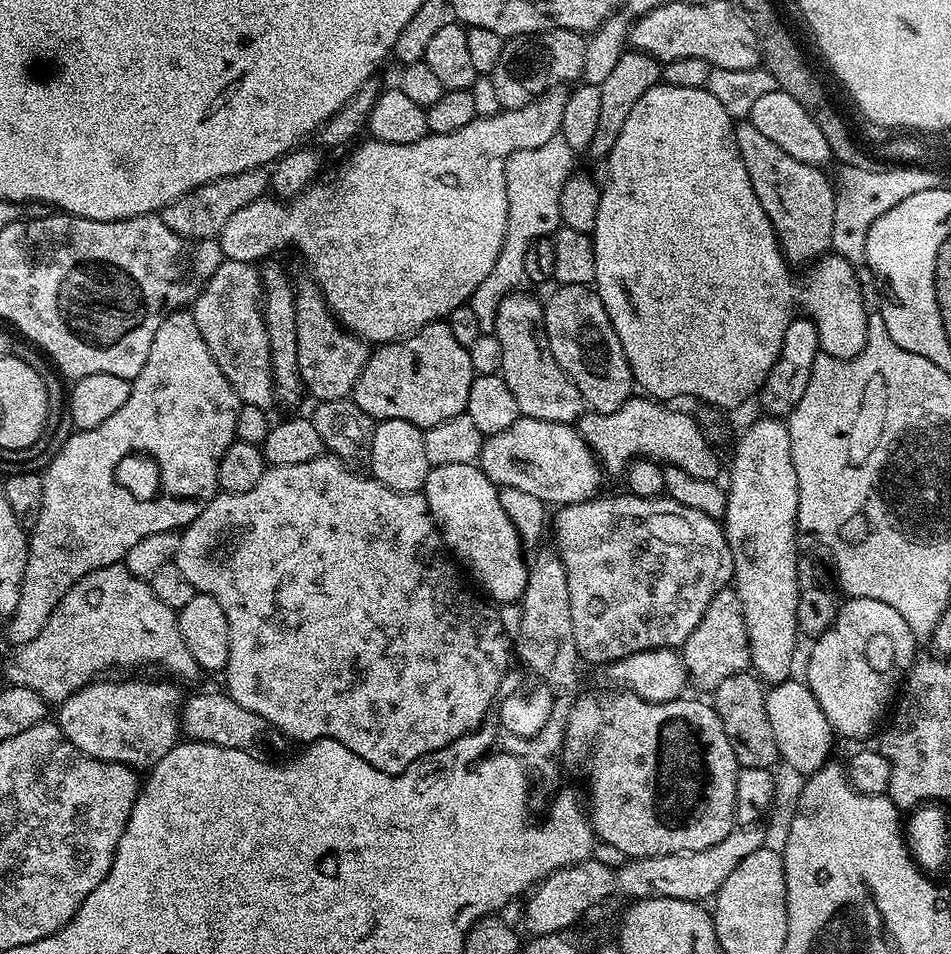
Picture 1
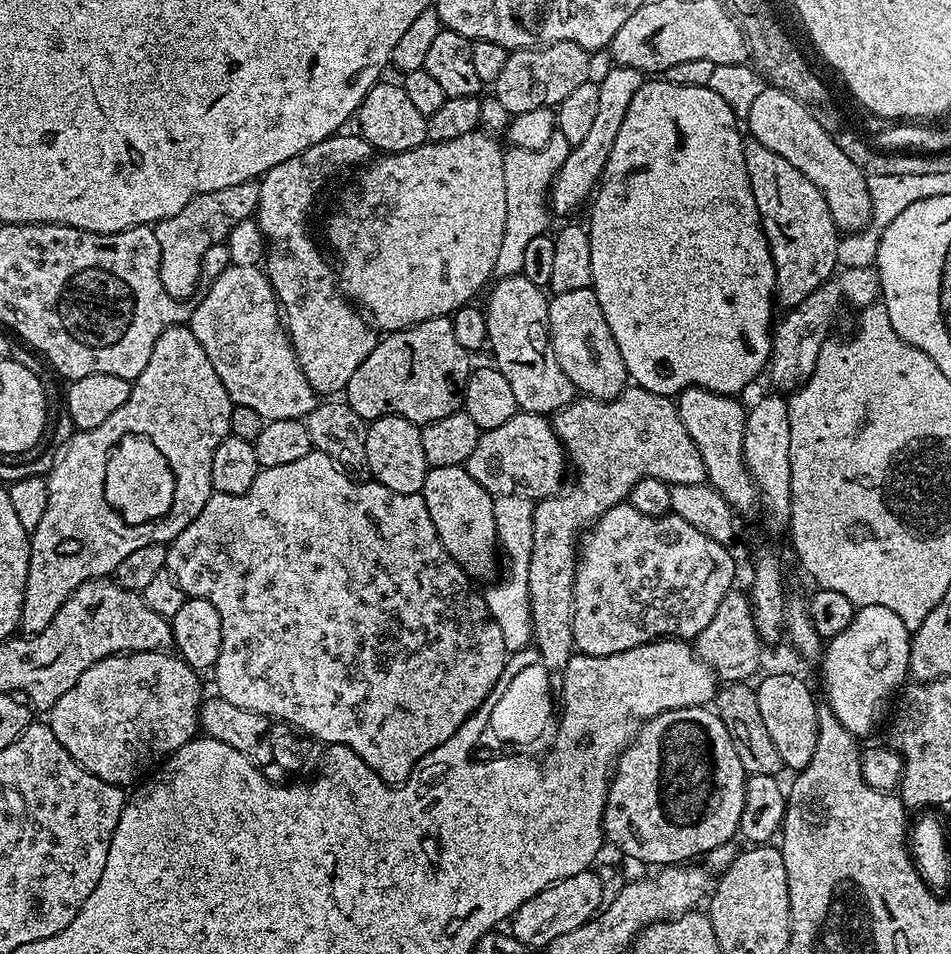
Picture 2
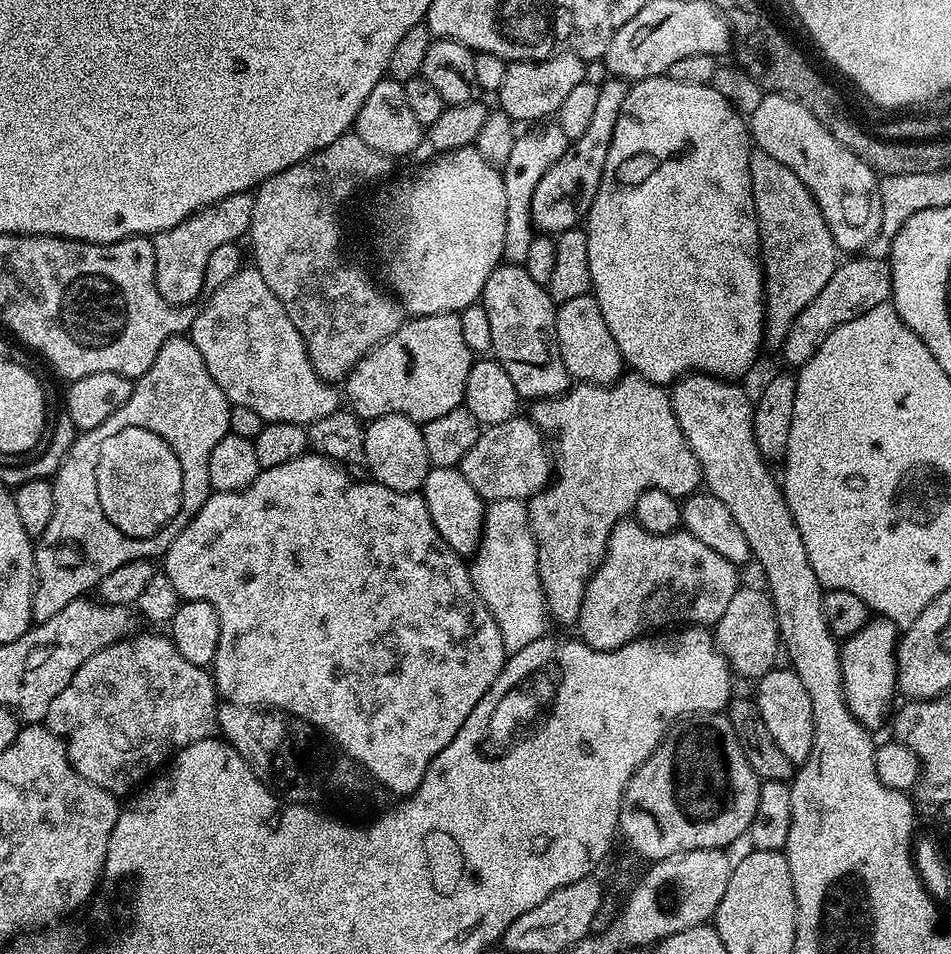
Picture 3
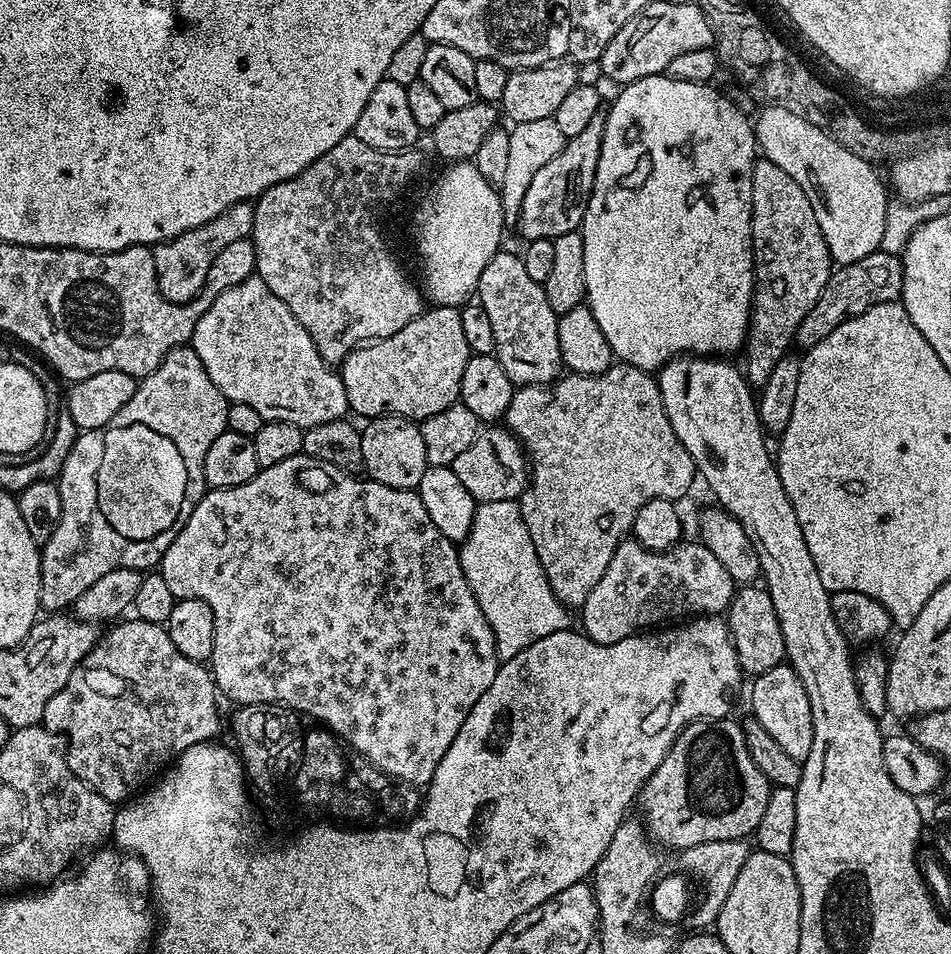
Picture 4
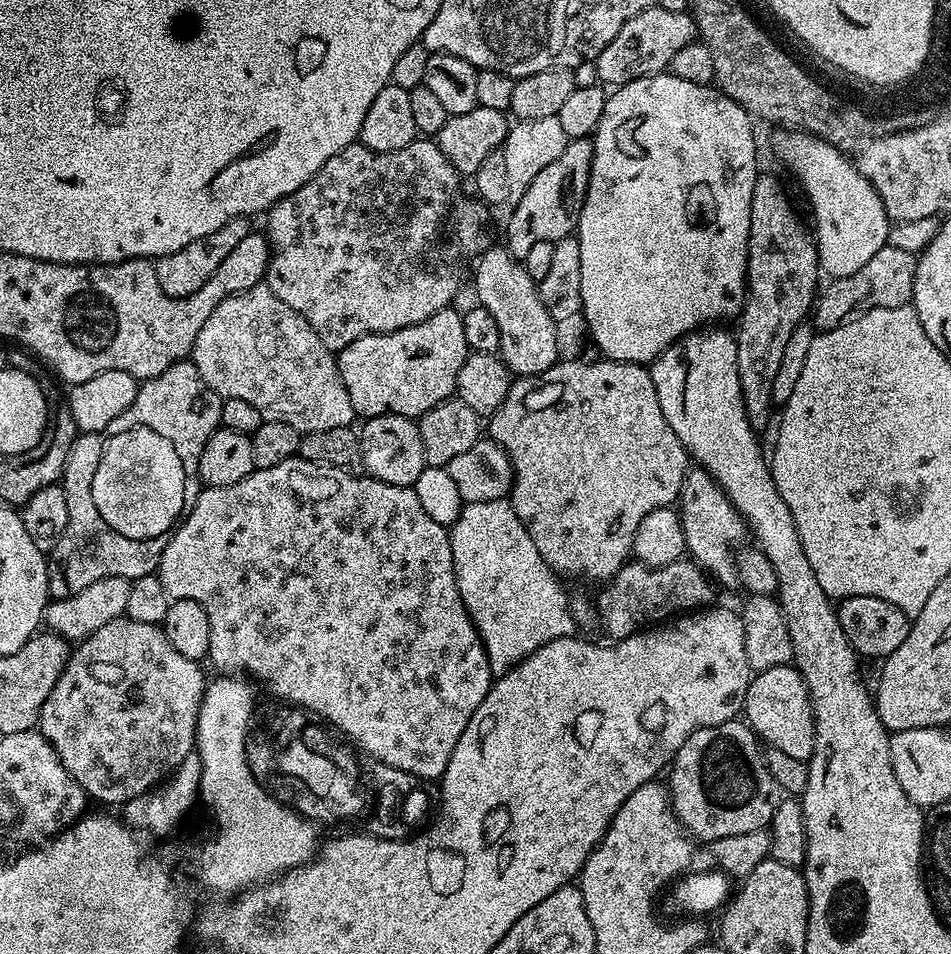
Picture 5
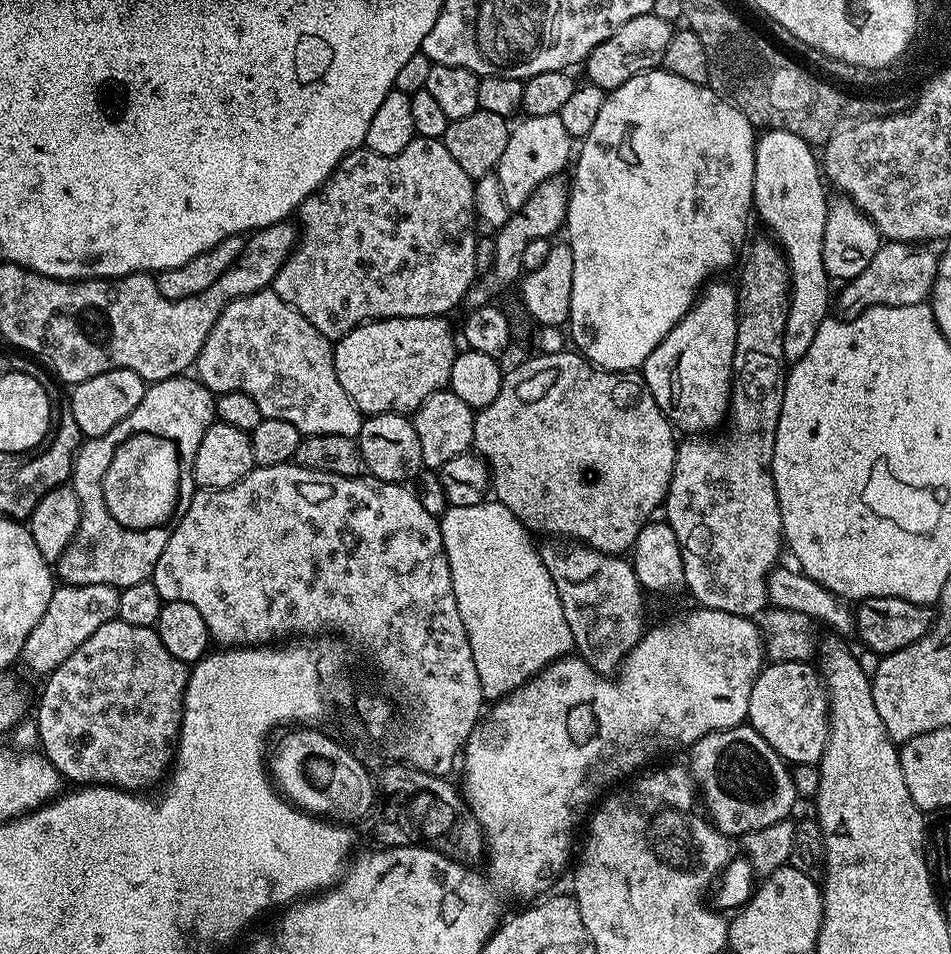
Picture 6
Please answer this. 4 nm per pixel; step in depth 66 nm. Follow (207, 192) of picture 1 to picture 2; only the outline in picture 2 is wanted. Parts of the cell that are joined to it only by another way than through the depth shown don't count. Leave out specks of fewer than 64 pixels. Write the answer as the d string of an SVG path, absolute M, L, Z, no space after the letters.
M256 180L238 182L238 186L226 186L222 190L210 190L210 194L198 194L168 220L155 225L160 260L159 280L169 299L188 300L192 298L201 283L201 264L210 246L220 244L236 220L255 217L260 201L260 185Z

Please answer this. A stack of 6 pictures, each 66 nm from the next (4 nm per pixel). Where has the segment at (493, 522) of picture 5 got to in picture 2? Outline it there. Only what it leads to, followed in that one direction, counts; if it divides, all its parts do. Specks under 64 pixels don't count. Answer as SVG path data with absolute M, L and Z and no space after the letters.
M502 494L495 497L492 501L494 506L494 524L496 526L496 539L498 541L499 551L508 559L508 569L504 572L504 577L497 584L492 584L488 592L483 593L486 606L498 622L502 629L502 642L506 642L508 653L525 651L532 644L532 615L530 614L530 554L534 550L534 510L536 504L530 498L519 496L518 494Z

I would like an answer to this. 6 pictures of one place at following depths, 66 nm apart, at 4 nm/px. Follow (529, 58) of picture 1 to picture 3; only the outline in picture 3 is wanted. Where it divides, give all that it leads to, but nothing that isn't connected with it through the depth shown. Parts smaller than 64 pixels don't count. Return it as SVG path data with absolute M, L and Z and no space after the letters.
M567 50L557 51L544 60L518 60L509 63L506 78L502 78L502 86L498 93L500 99L498 108L515 122L521 120L544 122L555 117L564 99L570 95L570 90L585 83L585 80L586 62L581 56L575 56Z

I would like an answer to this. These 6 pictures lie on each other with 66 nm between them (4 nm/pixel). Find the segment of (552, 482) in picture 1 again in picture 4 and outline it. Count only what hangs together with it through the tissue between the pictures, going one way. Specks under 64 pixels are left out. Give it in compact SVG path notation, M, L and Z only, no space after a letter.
M504 426L485 427L480 435L474 438L474 442L470 442L469 448L458 454L458 458L454 458L451 467L454 474L458 474L458 482L466 486L466 490L477 504L519 501L530 479L530 461L526 449L516 439L516 435Z

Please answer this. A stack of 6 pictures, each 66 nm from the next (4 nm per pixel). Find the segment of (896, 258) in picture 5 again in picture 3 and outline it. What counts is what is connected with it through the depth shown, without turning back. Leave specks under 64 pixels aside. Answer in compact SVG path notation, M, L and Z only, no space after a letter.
M866 255L848 258L845 264L844 261L837 263L830 282L822 286L818 298L814 298L814 302L810 302L810 306L806 306L798 318L794 318L794 326L790 326L790 334L786 334L782 349L786 363L793 366L805 364L842 322L866 314L866 310L874 310L874 306L889 303L892 294L892 265L887 259L879 260L876 256Z

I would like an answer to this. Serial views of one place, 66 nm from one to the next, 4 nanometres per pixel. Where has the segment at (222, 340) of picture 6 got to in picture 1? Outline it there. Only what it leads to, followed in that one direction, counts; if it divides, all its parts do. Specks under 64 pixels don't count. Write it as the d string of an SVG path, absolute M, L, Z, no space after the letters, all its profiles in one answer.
M224 259L203 283L204 288L202 284L190 311L198 322L198 330L214 362L218 362L218 370L226 374L226 382L230 382L241 404L271 409L274 397L270 342L264 325L262 289L257 269L247 260Z

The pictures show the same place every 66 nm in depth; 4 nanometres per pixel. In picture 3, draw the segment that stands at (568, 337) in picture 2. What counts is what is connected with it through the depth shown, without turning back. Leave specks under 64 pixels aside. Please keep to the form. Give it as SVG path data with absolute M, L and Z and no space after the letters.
M591 293L570 298L569 302L557 307L554 339L569 375L578 374L578 378L585 383L606 386L615 383L623 373L623 356L605 324L605 319L602 318L595 295Z

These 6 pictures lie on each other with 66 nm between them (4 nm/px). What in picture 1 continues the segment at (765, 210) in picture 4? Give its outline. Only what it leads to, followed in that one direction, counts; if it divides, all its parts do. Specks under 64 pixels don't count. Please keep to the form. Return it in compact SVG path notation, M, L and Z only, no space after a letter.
M737 123L735 129L742 162L746 162L746 174L750 174L750 186L754 186L762 210L766 210L766 218L770 218L785 260L792 266L819 261L832 248L836 204L833 181L832 184L828 181L823 167L800 162L752 123Z

